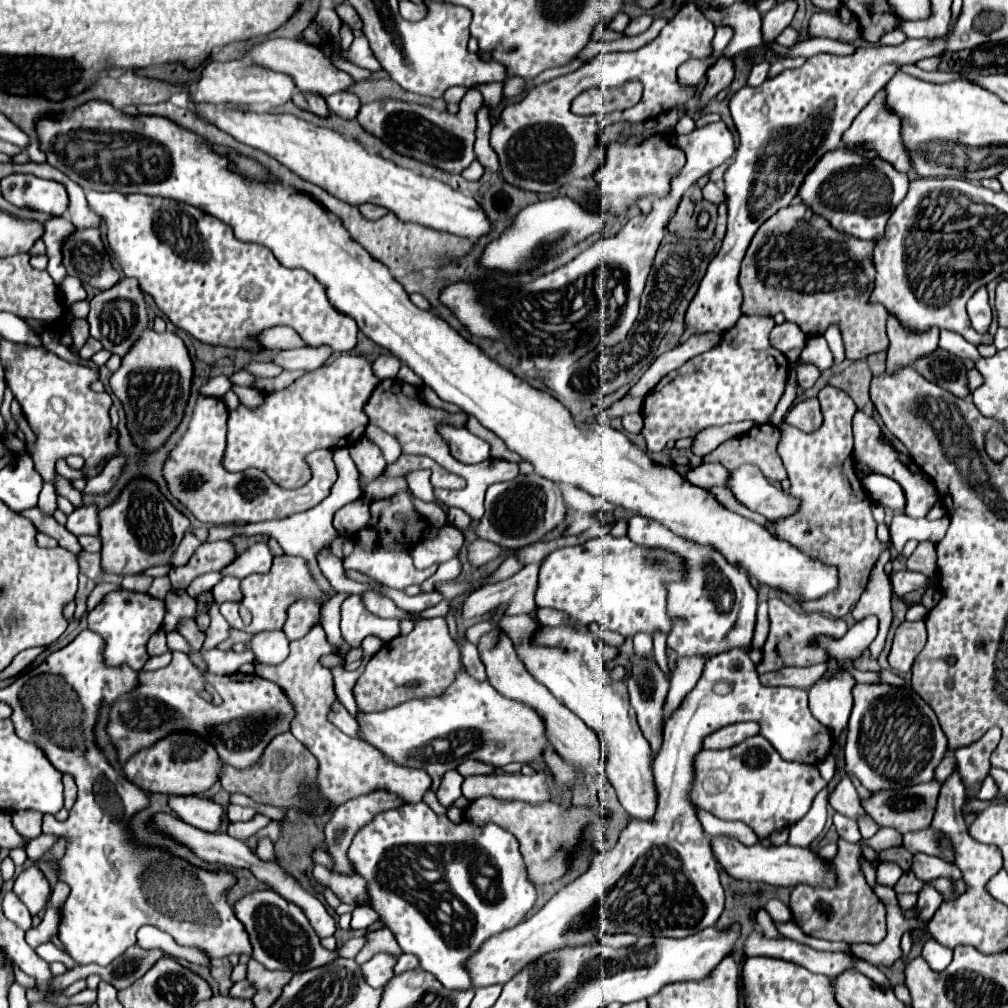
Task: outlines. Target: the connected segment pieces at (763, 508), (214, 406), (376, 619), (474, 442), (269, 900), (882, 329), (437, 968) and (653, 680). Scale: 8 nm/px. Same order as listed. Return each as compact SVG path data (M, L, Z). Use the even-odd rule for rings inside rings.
M744 464L744 468L730 472L728 488L742 504L754 512L764 514L772 522L792 516L792 512L800 508L800 500L796 500L796 496L790 496L782 488L770 484L762 472L750 464Z
M198 396L186 434L178 440L174 450L170 450L162 466L162 476L166 478L172 496L182 502L182 506L186 506L202 524L212 526L282 520L296 512L314 508L330 494L336 482L332 450L316 450L312 456L308 456L308 464L312 464L312 480L298 490L280 488L260 470L244 470L238 474L224 470L220 460L226 444L226 420L228 408L222 398Z
M348 596L342 602L340 612L342 612L342 620L340 620L342 636L352 648L358 648L360 642L370 634L378 636L384 642L400 636L400 622L398 620L386 620L386 618L372 614L364 606L360 596Z
M440 422L436 430L450 444L450 452L458 462L478 464L490 458L490 444L478 438L476 434L472 434L466 426L452 426Z
M250 892L234 902L234 914L244 924L244 930L250 934L250 944L254 950L252 958L264 964L268 970L290 970L298 974L326 966L340 958L336 950L326 950L320 944L320 938L310 926L306 914L300 908L296 908L296 904L284 900L278 892Z
M794 202L778 210L758 228L742 260L742 270L738 276L738 284L744 294L742 314L774 316L778 312L784 312L786 320L798 324L806 336L822 336L830 324L836 324L844 336L846 358L850 360L860 360L868 354L886 350L890 344L886 336L888 312L880 304L868 304L874 280L872 248L876 242L856 240L854 236L840 236L838 232L832 232L832 228L828 228L826 220L820 218L814 218L814 222L798 224L798 218L804 218L804 212L804 204Z
M418 802L418 804L404 804L404 808L396 808L396 810L388 810L384 814L378 814L370 824L366 824L352 840L352 846L350 846L350 852L348 852L348 858L352 858L352 866L356 868L356 872L366 878L368 882L368 894L370 894L370 906L380 914L380 920L384 920L386 928L390 928L392 933L398 942L400 948L404 953L414 954L418 960L420 960L420 966L428 972L432 972L448 990L472 990L474 984L472 984L472 976L466 968L468 960L482 948L482 944L500 934L502 930L506 928L514 928L516 924L520 924L524 920L524 916L528 914L528 910L534 906L536 902L536 888L532 882L528 882L526 878L526 872L524 872L524 862L522 862L522 856L518 852L518 844L516 844L516 838L502 830L500 826L496 824L486 824L484 828L476 828L472 824L468 824L466 820L460 822L460 824L452 824L446 816L438 816L434 814L424 802ZM478 856L486 856L488 864L496 870L494 876L482 876L480 874L480 868L478 868Z
M634 658L632 672L626 676L630 704L636 710L642 734L650 746L660 752L662 724L664 724L664 698L668 694L668 680L656 662Z

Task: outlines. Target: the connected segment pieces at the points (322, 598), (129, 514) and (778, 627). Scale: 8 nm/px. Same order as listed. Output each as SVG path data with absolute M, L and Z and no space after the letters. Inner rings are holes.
M276 556L274 564L270 568L270 572L266 574L250 574L242 580L242 594L244 600L240 604L236 602L222 602L220 604L220 614L228 620L228 624L232 628L244 630L248 634L258 634L258 632L268 632L268 630L282 630L286 616L288 616L288 608L302 598L310 598L314 600L318 606L324 606L330 596L326 596L316 578L310 572L310 566L304 558L298 556Z
M132 482L112 506L100 510L102 568L116 574L138 574L150 566L170 566L186 528L188 518L180 514L152 482Z
M778 598L768 600L768 614L770 614L770 634L766 638L764 650L762 650L762 660L756 664L756 672L764 674L768 670L780 670L784 666L812 666L820 664L826 660L826 654L822 650L812 650L808 648L808 640L816 634L828 634L832 638L842 638L848 630L846 622L842 618L832 618L822 612L806 612L800 608L794 608Z

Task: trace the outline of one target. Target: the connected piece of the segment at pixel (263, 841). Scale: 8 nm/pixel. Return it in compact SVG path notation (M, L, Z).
M258 838L256 850L260 850L262 860L274 860L274 848L272 848L272 842L268 838Z

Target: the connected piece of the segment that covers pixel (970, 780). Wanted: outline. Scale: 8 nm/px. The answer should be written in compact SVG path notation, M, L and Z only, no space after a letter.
M992 728L978 742L954 752L954 756L958 760L958 774L960 774L964 788L966 788L966 802L976 798L976 792L980 792L984 778L988 778L990 754L998 742L1000 742L1000 730Z

